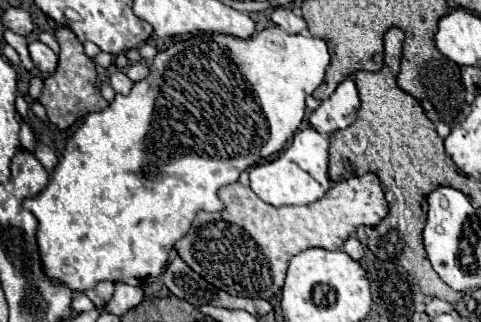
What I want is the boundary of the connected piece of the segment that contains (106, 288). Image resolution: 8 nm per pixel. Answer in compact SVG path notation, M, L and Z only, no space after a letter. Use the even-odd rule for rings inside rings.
M101 282L85 292L85 294L90 298L94 297L112 297L115 289L115 284L113 282Z

